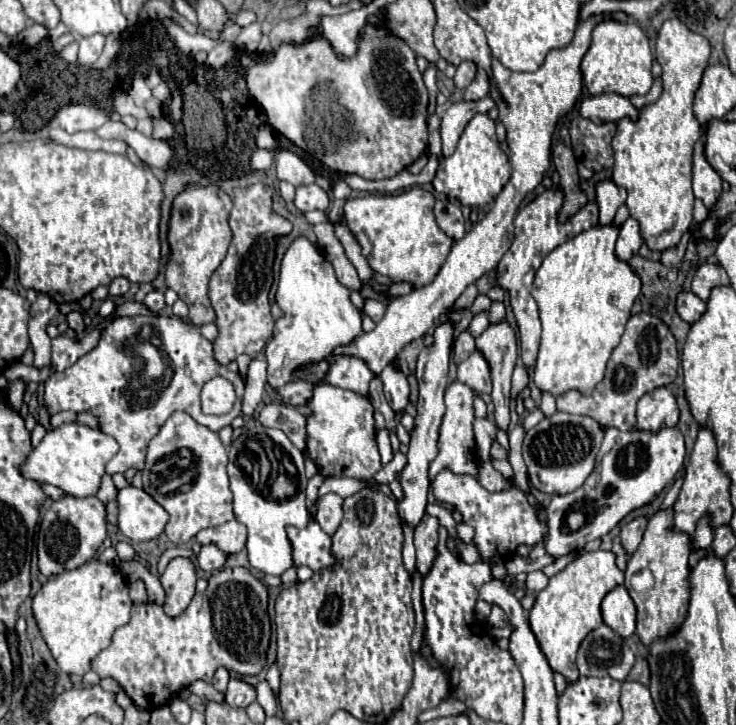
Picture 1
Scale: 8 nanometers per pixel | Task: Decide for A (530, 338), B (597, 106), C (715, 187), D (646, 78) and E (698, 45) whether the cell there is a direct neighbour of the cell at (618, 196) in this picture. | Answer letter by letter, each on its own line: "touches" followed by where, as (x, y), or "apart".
A: touches (598, 212)
B: apart
C: apart
D: apart
E: touches (620, 187)

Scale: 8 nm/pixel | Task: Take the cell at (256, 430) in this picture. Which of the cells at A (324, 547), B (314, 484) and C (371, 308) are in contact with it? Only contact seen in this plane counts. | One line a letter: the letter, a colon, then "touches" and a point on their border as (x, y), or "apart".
A: touches (290, 541)
B: touches (305, 495)
C: apart

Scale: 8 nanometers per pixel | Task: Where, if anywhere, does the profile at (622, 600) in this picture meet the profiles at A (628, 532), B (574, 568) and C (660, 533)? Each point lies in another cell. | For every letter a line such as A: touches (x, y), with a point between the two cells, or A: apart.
A: apart
B: touches (603, 598)
C: touches (634, 605)

